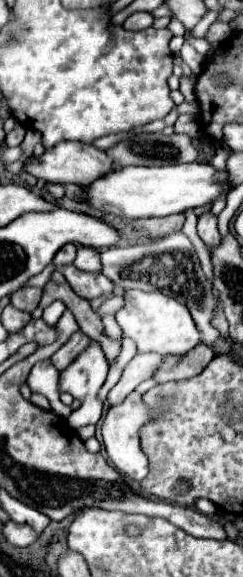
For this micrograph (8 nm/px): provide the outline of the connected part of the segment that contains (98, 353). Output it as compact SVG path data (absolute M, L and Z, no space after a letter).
M91 341L91 347L67 367L67 371L59 373L59 391L69 393L81 401L81 407L67 417L67 423L73 429L97 423L103 411L103 403L97 401L97 391L105 383L107 377L107 357L103 357L103 349L99 343Z

